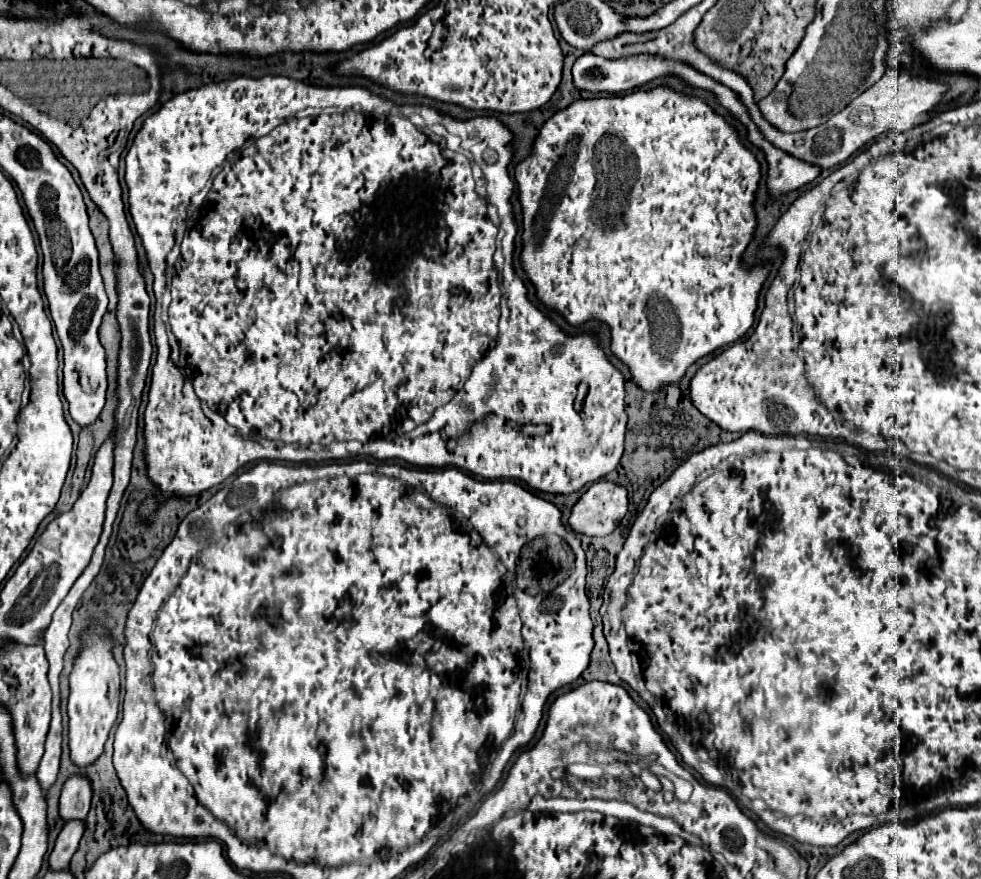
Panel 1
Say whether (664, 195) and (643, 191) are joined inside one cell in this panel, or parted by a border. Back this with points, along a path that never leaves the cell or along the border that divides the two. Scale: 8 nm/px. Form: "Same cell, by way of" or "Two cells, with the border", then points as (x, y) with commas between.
Same cell, by way of (645, 194)

